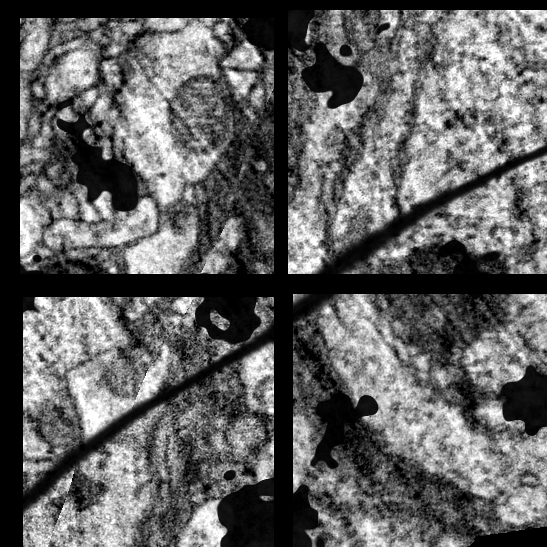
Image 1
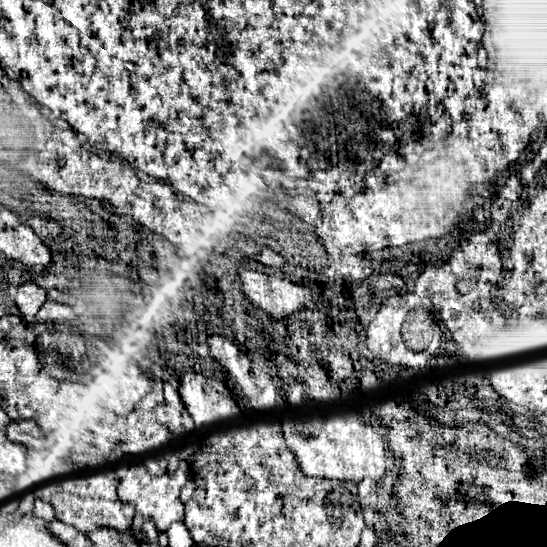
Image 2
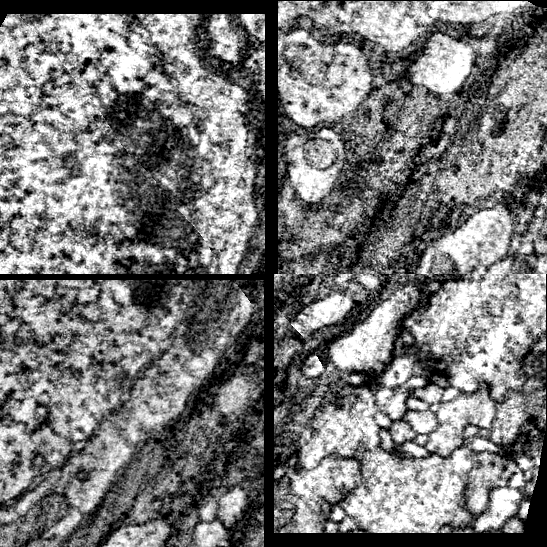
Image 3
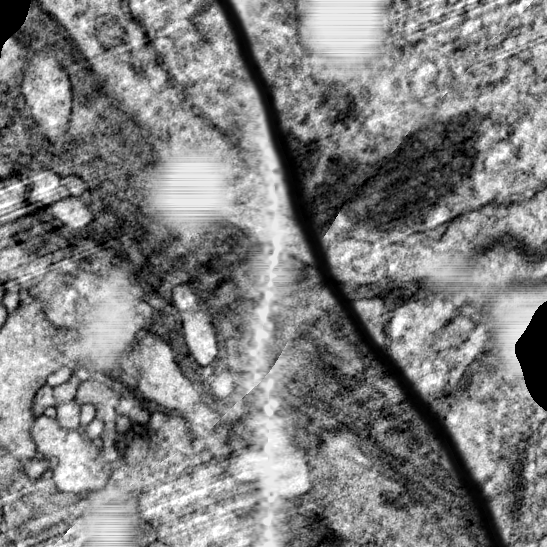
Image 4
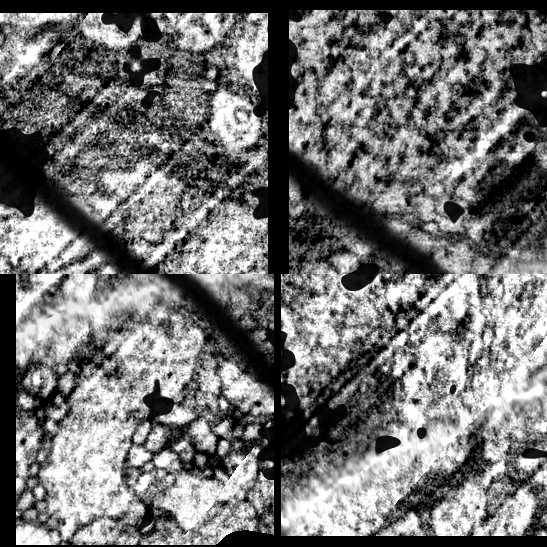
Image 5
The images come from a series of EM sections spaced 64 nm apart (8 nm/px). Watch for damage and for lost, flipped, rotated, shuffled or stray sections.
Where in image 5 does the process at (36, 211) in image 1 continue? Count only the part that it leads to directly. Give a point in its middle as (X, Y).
(201, 506)

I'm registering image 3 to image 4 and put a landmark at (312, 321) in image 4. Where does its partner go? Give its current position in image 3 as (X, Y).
(336, 231)

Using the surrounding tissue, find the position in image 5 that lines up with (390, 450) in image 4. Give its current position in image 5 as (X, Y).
(167, 160)

